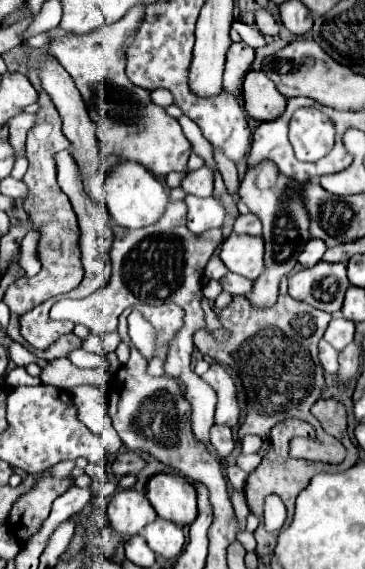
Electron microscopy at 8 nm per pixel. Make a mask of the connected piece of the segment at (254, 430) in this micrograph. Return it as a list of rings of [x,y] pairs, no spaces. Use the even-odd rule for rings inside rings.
[[[238,295],[224,311],[216,315],[222,327],[230,331],[230,339],[214,347],[214,337],[200,329],[194,333],[194,345],[200,349],[202,355],[208,355],[222,365],[232,367],[242,379],[248,395],[248,415],[238,429],[238,439],[242,441],[242,437],[250,433],[268,439],[276,423],[296,417],[308,421],[316,429],[318,437],[316,441],[296,437],[292,441],[292,457],[342,463],[346,455],[344,445],[332,435],[324,433],[316,417],[312,417],[310,413],[310,407],[314,405],[314,401],[318,401],[324,389],[324,369],[318,361],[318,341],[322,339],[332,317],[320,309],[310,307],[308,303],[292,299],[290,295],[280,295],[278,303],[270,309],[250,307],[250,301]]]

